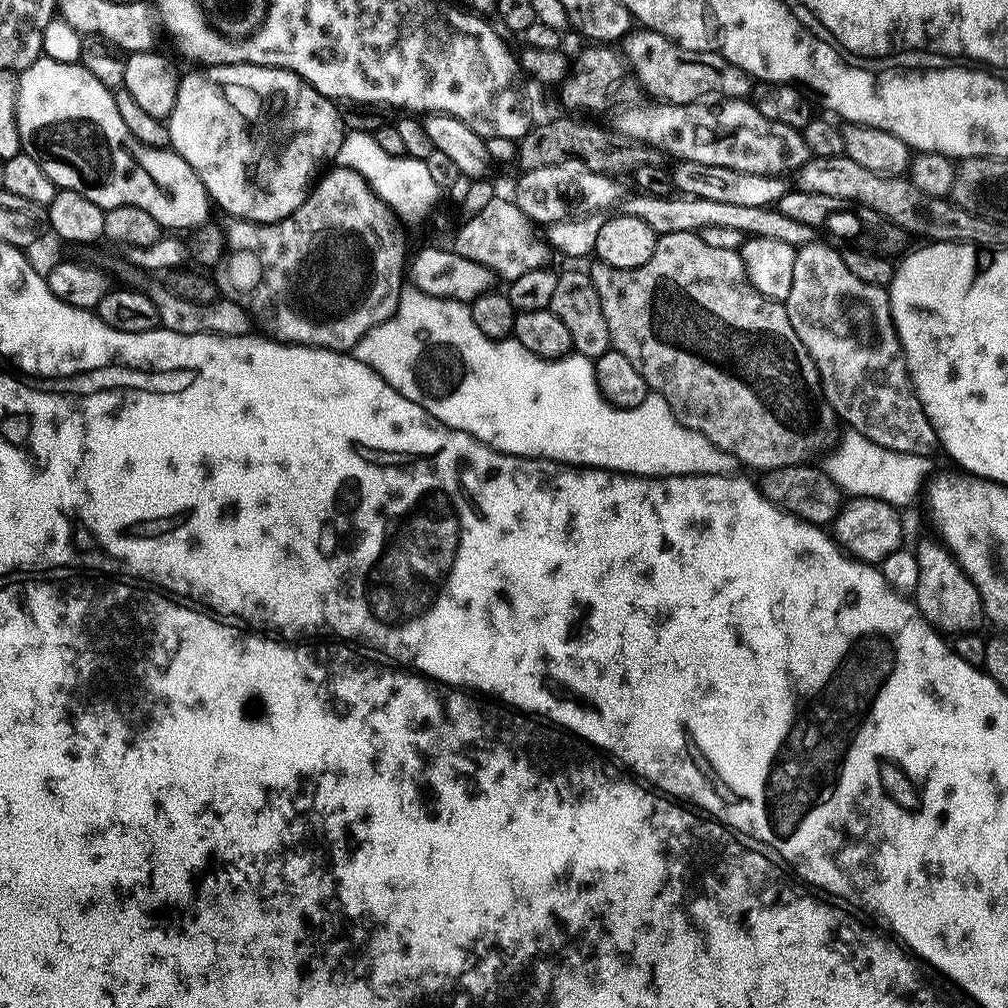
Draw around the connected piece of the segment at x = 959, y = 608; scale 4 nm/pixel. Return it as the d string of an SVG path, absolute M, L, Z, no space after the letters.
M935 539L932 540L924 540L920 545L915 545L914 548L918 558L918 586L914 593L916 608L926 618L926 622L945 637L957 638L979 633L980 627L986 624L986 617L984 615L984 604L980 601L980 595L974 586L974 582L970 582L970 578L961 570L960 563L944 547L943 543L937 542Z

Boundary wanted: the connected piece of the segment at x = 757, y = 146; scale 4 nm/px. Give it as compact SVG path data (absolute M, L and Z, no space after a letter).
M725 99L716 109L708 102L695 104L666 104L663 102L648 102L652 104L632 104L624 108L616 116L616 128L625 136L625 141L635 142L649 149L661 148L664 152L676 156L677 161L706 162L706 166L726 166L730 170L742 170L750 174L763 176L780 176L784 172L793 173L801 168L810 158L806 142L800 137L797 129L782 126L782 122L770 122L758 114L758 110L747 99Z

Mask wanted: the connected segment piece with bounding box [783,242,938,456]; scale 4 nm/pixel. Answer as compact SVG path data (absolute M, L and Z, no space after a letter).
M809 242L796 248L794 282L783 306L790 318L790 326L794 326L794 334L798 334L802 346L806 346L818 370L829 409L839 419L841 416L851 431L870 438L870 442L886 450L909 452L911 456L932 454L938 448L934 426L930 426L930 418L926 418L922 402L912 389L912 378L908 375L904 347L900 345L896 323L892 320L887 291L878 286L870 286L870 282L862 282L862 278L850 274L850 269L846 262L842 262L837 249L832 249L828 244L816 243Z

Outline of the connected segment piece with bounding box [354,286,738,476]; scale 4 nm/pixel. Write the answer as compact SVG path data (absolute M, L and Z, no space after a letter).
M420 286L405 287L400 294L400 301L396 312L386 322L374 326L357 342L354 355L357 360L370 366L382 377L398 394L410 398L410 402L418 402L422 410L426 410L436 420L441 420L448 428L462 430L476 440L481 440L496 452L505 452L511 456L530 456L541 460L554 460L569 466L587 466L589 468L606 468L613 472L622 472L634 476L726 476L735 473L738 461L730 454L726 454L718 446L710 443L700 432L690 430L683 424L668 404L668 399L659 394L649 394L636 408L616 408L604 399L604 395L596 385L596 370L593 361L587 356L569 354L559 360L543 360L535 356L526 346L522 346L515 338L507 340L491 340L474 326L472 309L467 303L458 300L449 300L447 296L423 292Z

